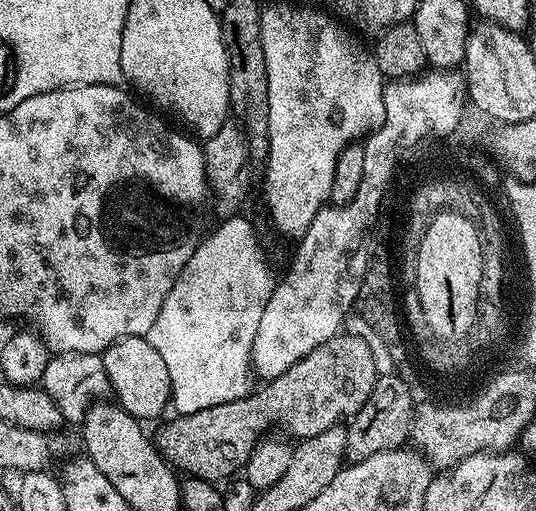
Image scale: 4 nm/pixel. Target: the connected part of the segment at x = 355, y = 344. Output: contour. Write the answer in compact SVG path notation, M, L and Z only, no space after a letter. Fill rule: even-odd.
M341 331L247 397L206 407L206 411L172 415L154 433L154 444L173 470L181 469L184 475L224 483L235 478L248 464L249 455L271 425L280 424L296 439L320 435L355 416L370 399L377 378L370 347L362 339Z

